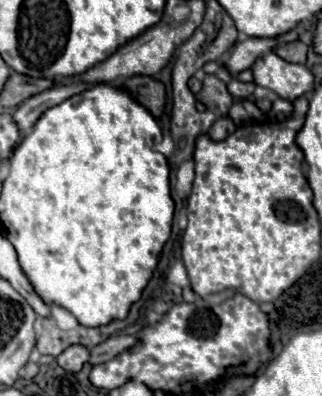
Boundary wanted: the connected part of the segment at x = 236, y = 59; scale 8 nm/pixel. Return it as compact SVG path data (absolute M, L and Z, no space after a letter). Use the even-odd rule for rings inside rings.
M246 39L236 43L236 47L230 51L230 57L226 61L226 67L232 73L240 73L244 69L250 69L252 63L268 53L274 47L274 39Z

